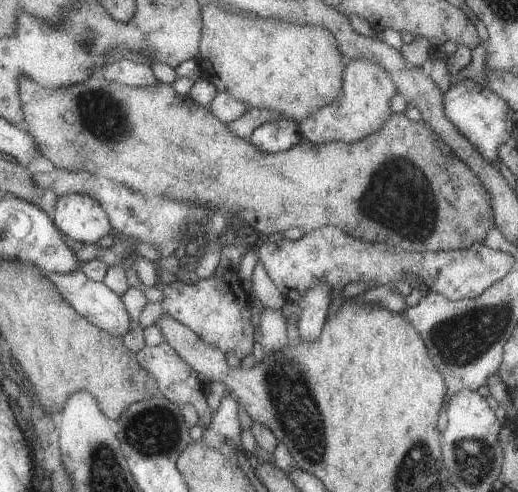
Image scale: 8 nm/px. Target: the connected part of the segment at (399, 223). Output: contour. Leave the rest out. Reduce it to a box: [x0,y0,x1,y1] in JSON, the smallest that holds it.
[16,74,495,254]

